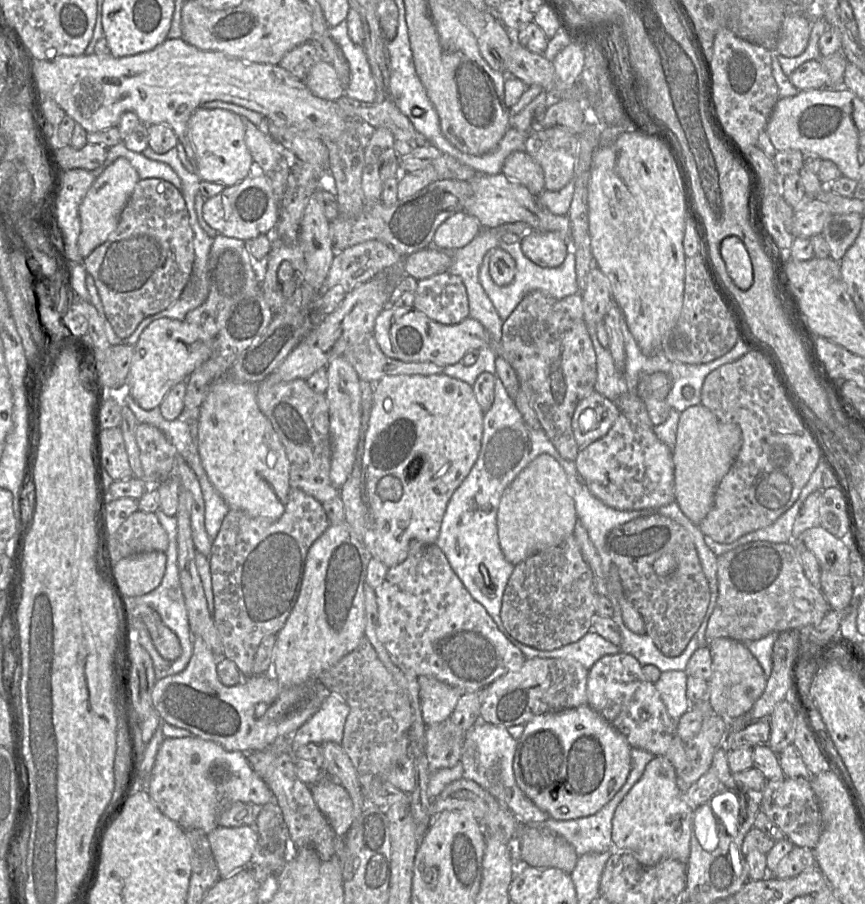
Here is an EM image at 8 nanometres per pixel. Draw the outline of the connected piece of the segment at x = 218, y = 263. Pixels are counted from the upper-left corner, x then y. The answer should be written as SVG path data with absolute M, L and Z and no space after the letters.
M217 235L208 255L209 294L205 302L187 313L187 323L200 327L211 338L216 338L233 306L245 297L261 290L258 274L251 264L251 256L245 242Z

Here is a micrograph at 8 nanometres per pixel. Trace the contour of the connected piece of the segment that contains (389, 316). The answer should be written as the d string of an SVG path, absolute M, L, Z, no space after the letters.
M387 306L375 321L373 335L383 353L405 362L432 362L442 368L458 363L468 351L492 346L498 355L500 343L492 341L483 325L468 316L457 324L436 322L413 307Z

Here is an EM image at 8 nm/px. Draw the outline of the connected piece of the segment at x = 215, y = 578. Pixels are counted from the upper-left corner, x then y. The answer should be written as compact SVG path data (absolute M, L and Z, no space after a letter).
M290 487L285 511L277 519L257 518L235 509L230 509L224 518L209 556L214 597L213 619L222 641L224 657L235 663L243 678L255 675L254 657L262 639L276 635L288 619L301 589L309 548L329 525L322 503L294 487Z

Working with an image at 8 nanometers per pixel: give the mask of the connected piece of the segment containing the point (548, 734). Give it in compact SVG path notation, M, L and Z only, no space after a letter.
M588 705L579 706L558 712L549 712L537 715L526 724L521 737L517 740L513 771L516 783L522 792L541 810L545 811L549 818L555 820L573 820L588 817L600 811L625 784L631 770L631 746L626 738L619 733L598 712Z

